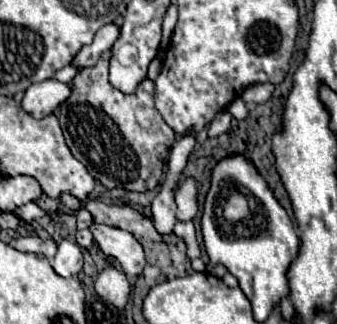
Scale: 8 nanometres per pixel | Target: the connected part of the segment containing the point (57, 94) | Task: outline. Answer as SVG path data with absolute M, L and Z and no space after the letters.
M54 78L32 84L22 100L22 108L32 116L32 118L40 118L40 116L48 116L52 114L68 96L70 96L72 88L68 84L62 84Z

